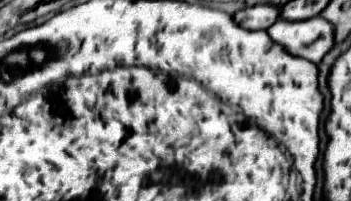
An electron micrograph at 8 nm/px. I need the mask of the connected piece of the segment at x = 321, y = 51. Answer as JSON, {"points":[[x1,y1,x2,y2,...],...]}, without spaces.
{"points":[[320,16,300,22,280,18,268,28,268,34,286,52,314,64,320,62,322,56,334,46,334,26]]}

